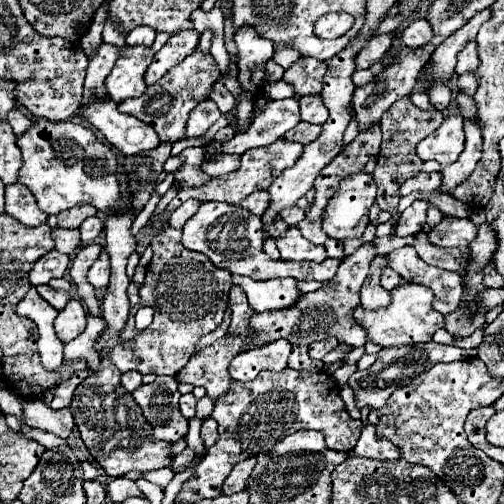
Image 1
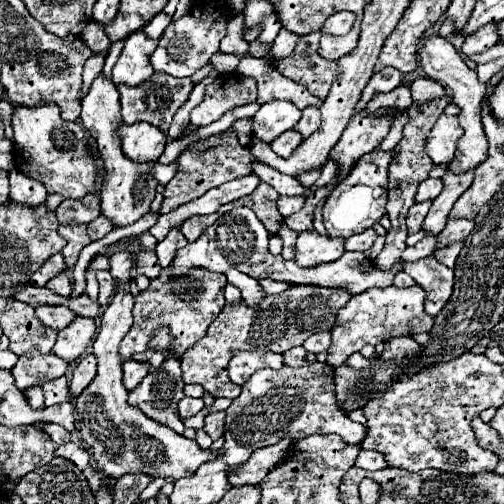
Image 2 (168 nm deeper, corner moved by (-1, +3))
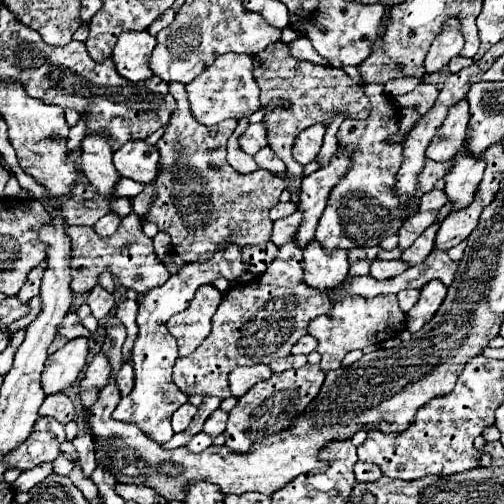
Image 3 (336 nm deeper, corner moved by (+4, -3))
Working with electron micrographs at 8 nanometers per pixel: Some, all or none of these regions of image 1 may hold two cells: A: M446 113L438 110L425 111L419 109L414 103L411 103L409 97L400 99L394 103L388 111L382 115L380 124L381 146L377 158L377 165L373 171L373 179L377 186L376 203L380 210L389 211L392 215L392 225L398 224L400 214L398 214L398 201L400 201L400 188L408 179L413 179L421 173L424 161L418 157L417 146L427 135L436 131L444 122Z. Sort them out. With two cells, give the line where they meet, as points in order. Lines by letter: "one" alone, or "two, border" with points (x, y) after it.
A: one

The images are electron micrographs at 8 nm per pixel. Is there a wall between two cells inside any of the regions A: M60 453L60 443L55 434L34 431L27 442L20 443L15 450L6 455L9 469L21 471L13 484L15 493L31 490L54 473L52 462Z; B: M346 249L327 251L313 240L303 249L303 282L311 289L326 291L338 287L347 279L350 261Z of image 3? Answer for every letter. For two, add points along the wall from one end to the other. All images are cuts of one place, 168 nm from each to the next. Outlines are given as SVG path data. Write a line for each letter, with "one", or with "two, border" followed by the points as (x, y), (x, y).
A: two, border (51, 463), (45, 461), (21, 471)
B: one

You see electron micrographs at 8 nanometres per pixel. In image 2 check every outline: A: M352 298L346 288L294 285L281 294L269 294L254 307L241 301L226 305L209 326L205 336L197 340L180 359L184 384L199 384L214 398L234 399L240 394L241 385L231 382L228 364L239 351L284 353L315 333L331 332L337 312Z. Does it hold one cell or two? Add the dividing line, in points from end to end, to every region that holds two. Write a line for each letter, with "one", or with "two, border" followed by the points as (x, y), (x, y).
A: one

